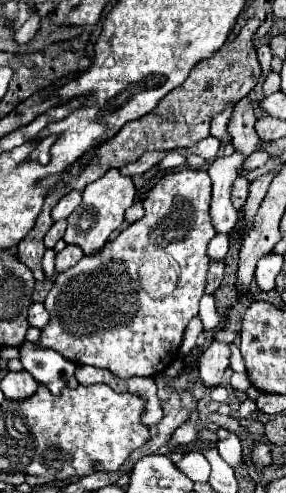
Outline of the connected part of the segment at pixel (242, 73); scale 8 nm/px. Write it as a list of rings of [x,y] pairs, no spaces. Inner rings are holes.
[[[257,18],[247,20],[243,30],[237,34],[237,38],[233,42],[225,42],[223,48],[219,48],[211,58],[205,58],[203,62],[199,62],[199,66],[195,66],[195,70],[191,70],[187,82],[183,82],[183,86],[179,86],[179,90],[171,90],[171,94],[167,94],[167,98],[161,98],[159,106],[155,106],[155,110],[151,110],[151,114],[145,114],[143,118],[127,122],[127,126],[123,126],[123,130],[119,130],[115,134],[115,138],[109,138],[97,150],[97,158],[93,158],[91,164],[79,176],[67,176],[63,186],[59,186],[55,192],[47,194],[45,204],[41,208],[41,214],[35,220],[35,226],[23,238],[23,242],[19,242],[19,246],[17,246],[19,260],[23,260],[31,268],[37,282],[45,280],[45,272],[41,268],[41,260],[43,260],[43,254],[47,250],[45,244],[43,244],[43,236],[53,226],[53,220],[51,220],[49,212],[57,204],[57,200],[61,196],[65,196],[69,190],[79,190],[81,192],[89,182],[95,182],[97,178],[101,178],[109,168],[121,168],[121,166],[125,166],[129,162],[135,162],[147,150],[191,148],[199,140],[207,138],[209,130],[211,130],[213,116],[223,112],[229,104],[239,102],[259,82],[261,68],[259,68],[255,46],[251,42],[251,36],[253,36],[253,32],[257,28],[259,28]]]

